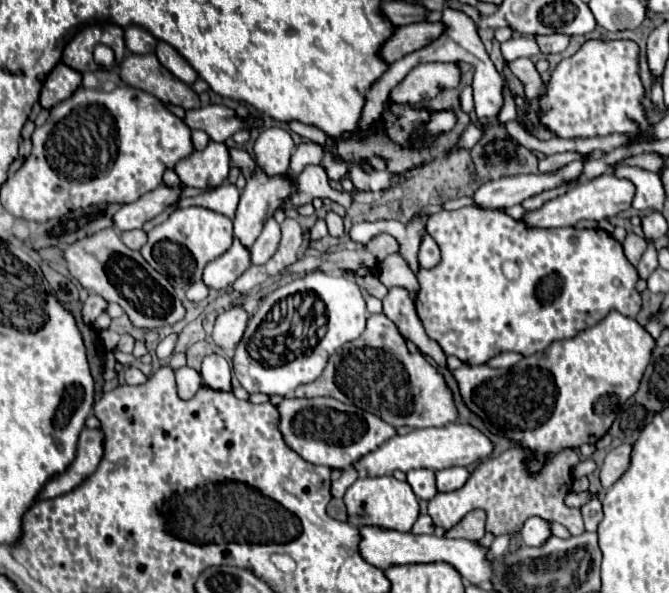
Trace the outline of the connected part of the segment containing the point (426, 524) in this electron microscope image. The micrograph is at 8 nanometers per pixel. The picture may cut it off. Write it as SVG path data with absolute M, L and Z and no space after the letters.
M419 515L419 519L417 519L415 525L411 527L411 533L415 533L415 535L427 535L427 533L433 533L431 517L429 517L429 515Z

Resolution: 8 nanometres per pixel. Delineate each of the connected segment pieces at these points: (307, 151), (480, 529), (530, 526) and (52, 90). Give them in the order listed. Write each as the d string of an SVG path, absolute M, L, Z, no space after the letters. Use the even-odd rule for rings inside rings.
M301 143L291 155L291 171L299 175L307 165L319 165L323 159L323 147L317 143Z
M475 509L467 513L455 527L451 527L445 537L451 539L481 539L485 535L485 513Z
M529 517L523 523L521 537L523 537L523 543L525 545L537 547L539 543L543 543L543 539L547 539L547 535L551 535L551 529L549 529L549 523L547 521L543 521L539 517Z
M57 63L43 83L41 107L51 109L55 103L71 97L79 89L79 85L81 85L81 73L63 63Z

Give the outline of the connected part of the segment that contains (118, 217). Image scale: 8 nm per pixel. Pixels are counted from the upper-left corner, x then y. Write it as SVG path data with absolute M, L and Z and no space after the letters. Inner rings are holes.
M161 183L155 191L143 195L141 199L137 199L135 203L125 205L121 211L117 211L113 215L119 231L127 231L127 229L141 229L145 221L153 219L155 215L159 215L161 211L165 211L167 207L175 205L181 199L183 193L183 185L177 187L169 187L167 183Z

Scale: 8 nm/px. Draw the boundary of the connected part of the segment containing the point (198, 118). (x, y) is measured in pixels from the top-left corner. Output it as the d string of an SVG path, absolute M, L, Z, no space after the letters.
M207 105L199 109L189 109L185 111L183 121L189 125L189 129L203 129L211 139L221 143L225 143L239 129L259 125L259 121L253 117L249 117L249 121L241 121L233 113L233 109L223 105Z

